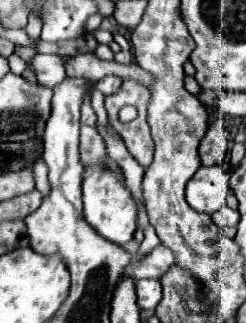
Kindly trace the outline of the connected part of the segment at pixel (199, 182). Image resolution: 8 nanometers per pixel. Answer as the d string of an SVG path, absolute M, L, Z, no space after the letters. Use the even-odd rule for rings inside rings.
M199 167L187 183L187 203L199 211L213 215L225 205L229 193L229 173L223 167Z

